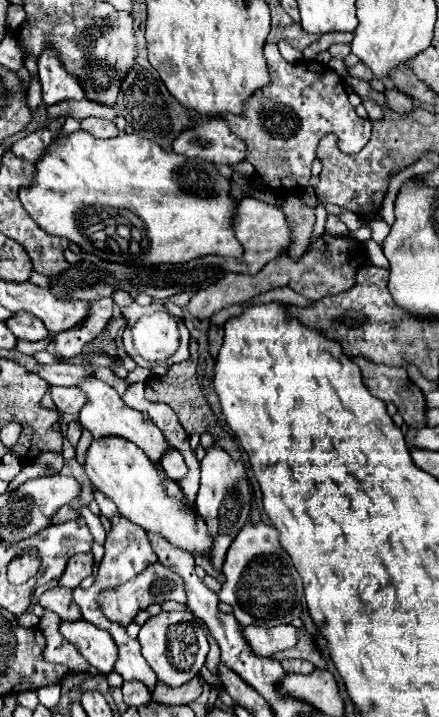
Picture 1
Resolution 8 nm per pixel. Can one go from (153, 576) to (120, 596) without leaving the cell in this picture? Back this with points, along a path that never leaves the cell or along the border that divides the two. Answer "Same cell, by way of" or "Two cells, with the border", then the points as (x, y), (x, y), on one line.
Same cell, by way of (136, 585)

